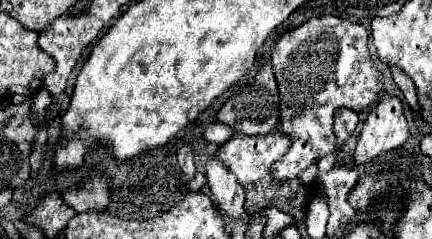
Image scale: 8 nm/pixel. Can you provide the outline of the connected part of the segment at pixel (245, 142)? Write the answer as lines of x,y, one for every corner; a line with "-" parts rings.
278,130
264,134
264,136
246,136
246,134
236,132
224,146
220,146
216,150
218,160
222,160
226,164
226,168
230,168
230,172
236,176
238,184
242,184
242,188
246,192
246,202
244,202
246,214
254,214
272,204
272,206
280,208
282,212
288,212
290,216
298,218
298,222
306,220
306,204
312,198
312,192
316,188
304,188
298,178
278,182
278,180
272,180
272,176
270,176
272,162
280,160
288,146
290,146
290,140
284,134
280,134

